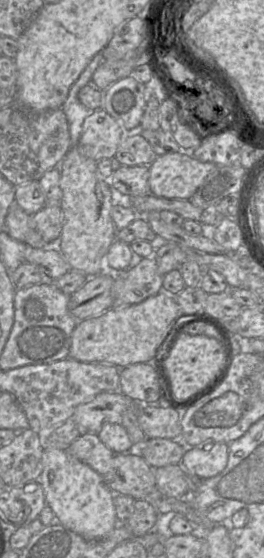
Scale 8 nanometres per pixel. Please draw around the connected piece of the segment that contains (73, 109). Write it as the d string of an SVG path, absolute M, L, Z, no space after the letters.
M102 50L92 58L76 82L71 86L67 99L61 107L68 121L71 147L77 147L78 141L81 137L84 120L93 112L79 101L78 93L82 87L91 82L95 70L103 61Z

